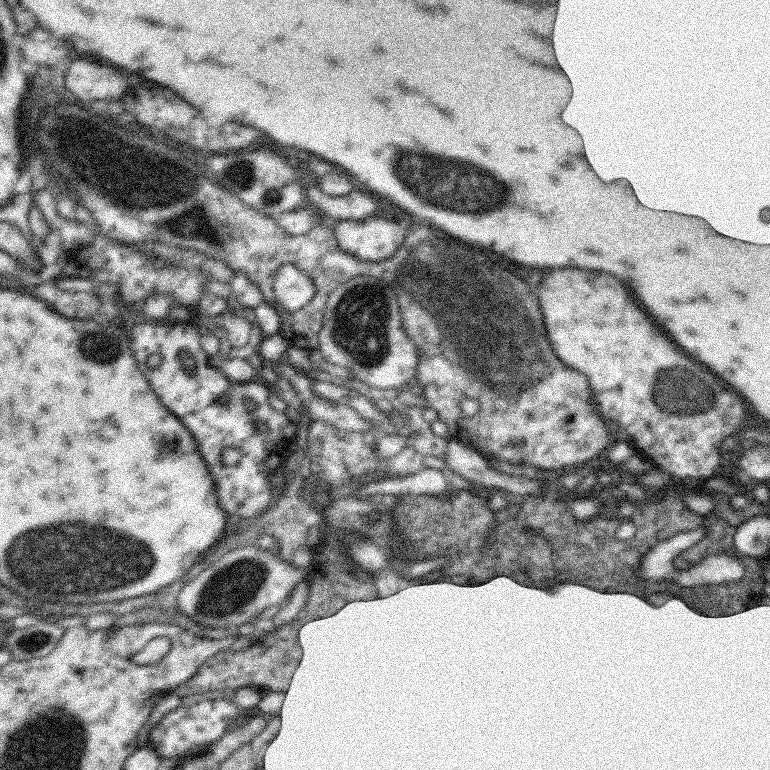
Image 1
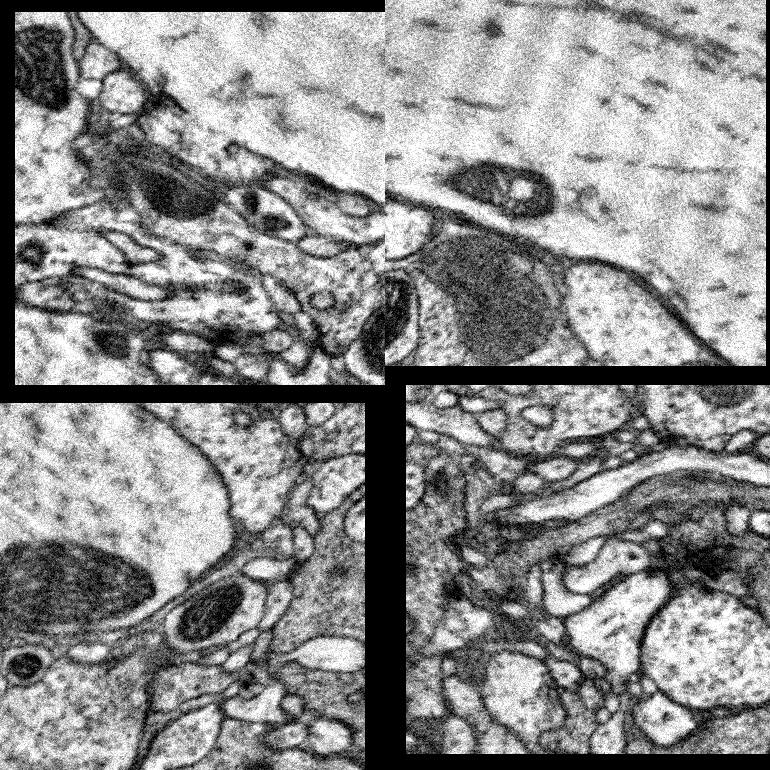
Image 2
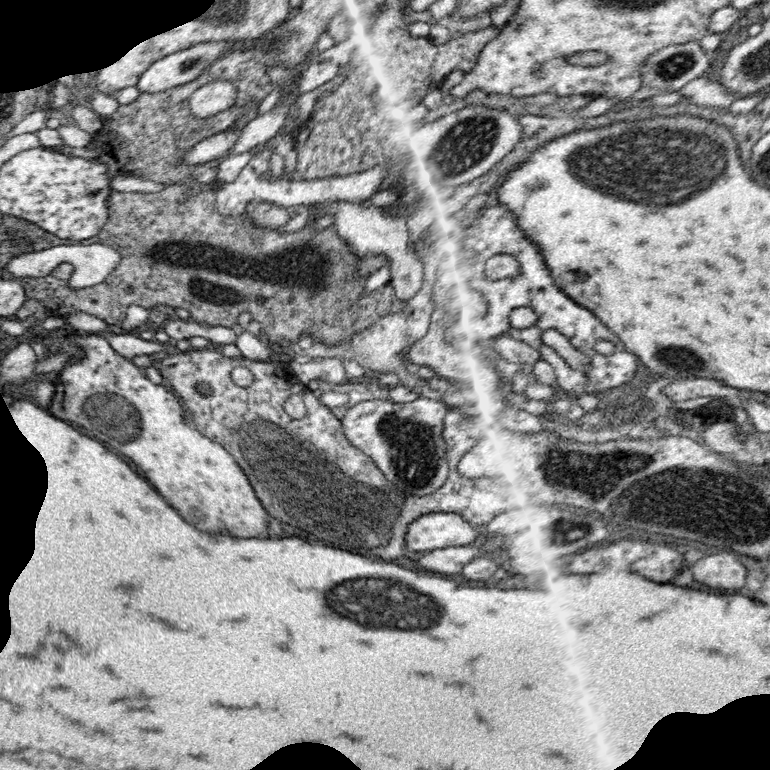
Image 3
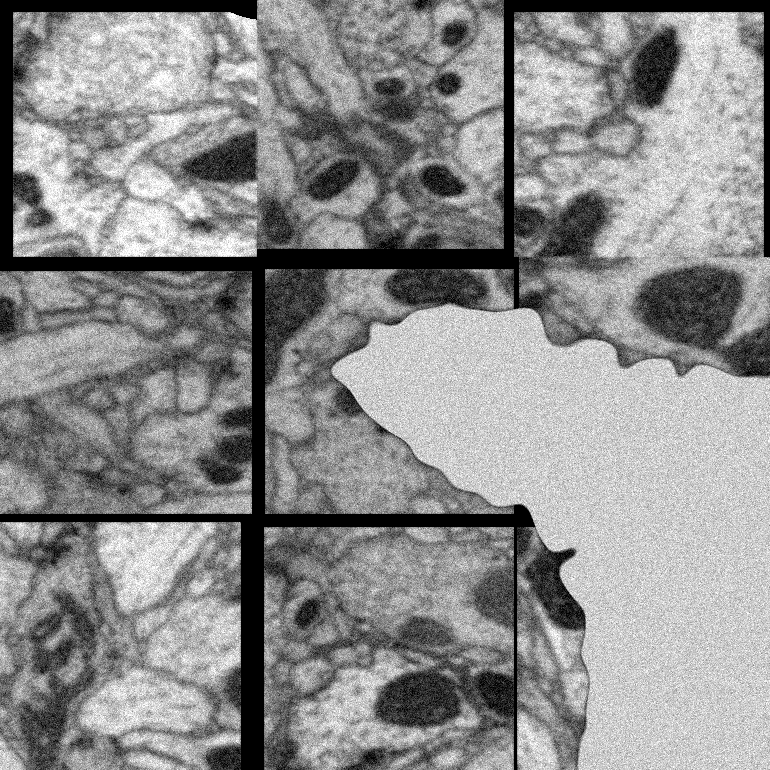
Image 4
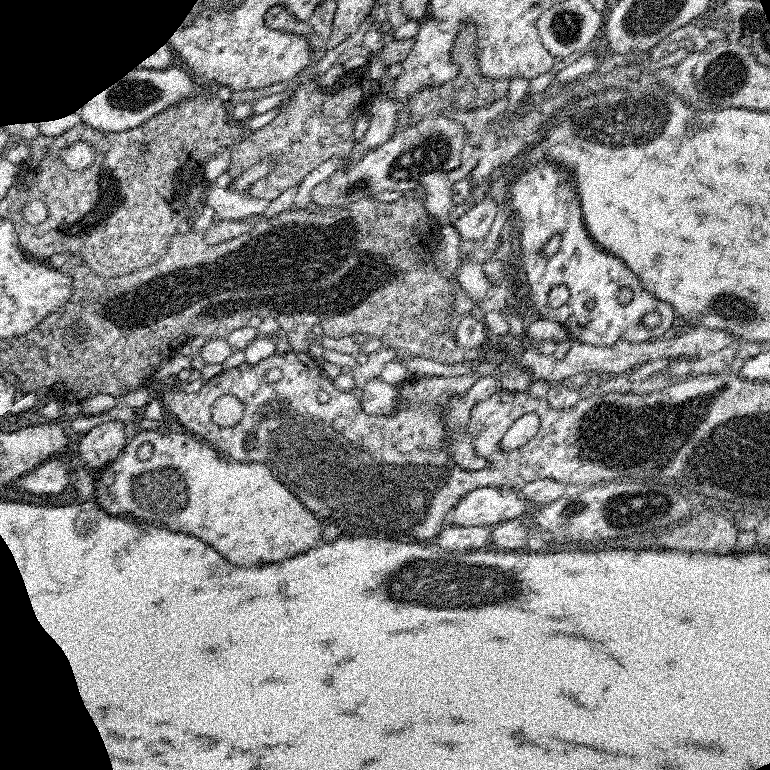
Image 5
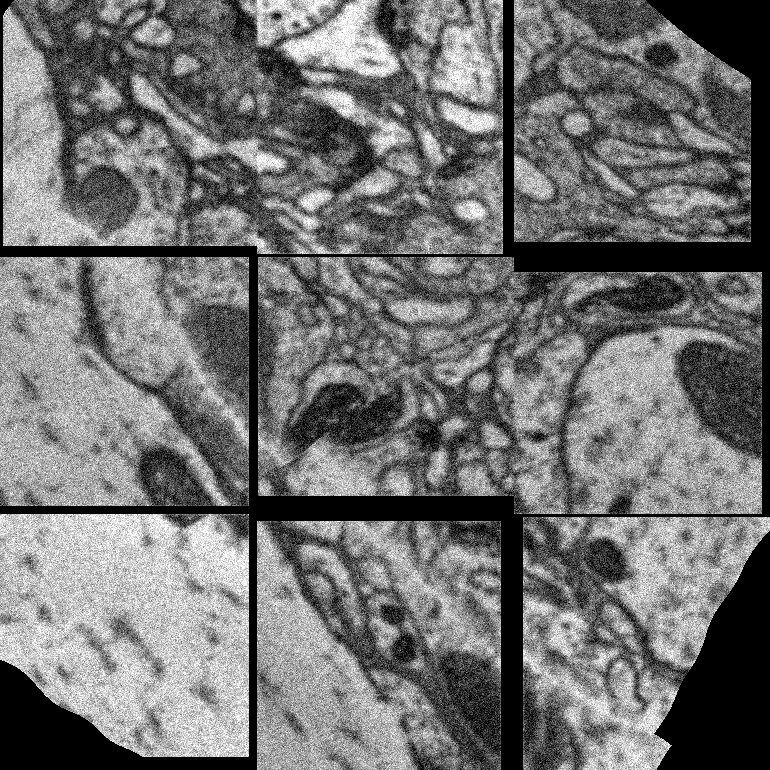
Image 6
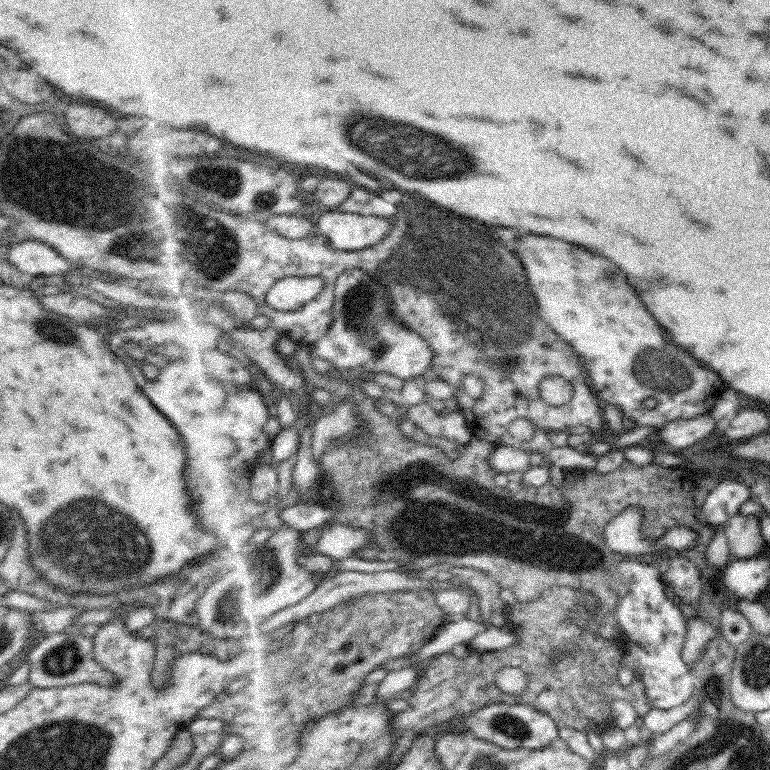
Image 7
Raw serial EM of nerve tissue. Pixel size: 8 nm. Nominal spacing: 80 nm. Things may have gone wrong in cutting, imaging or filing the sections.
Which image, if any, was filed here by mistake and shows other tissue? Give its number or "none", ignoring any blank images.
4

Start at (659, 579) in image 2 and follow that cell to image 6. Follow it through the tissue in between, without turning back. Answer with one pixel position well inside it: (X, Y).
(351, 42)

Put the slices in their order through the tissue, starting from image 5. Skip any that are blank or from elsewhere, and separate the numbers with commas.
5, 7, 3, 1, 6, 2

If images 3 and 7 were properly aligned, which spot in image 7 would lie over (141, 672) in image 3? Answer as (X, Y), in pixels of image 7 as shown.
(720, 142)

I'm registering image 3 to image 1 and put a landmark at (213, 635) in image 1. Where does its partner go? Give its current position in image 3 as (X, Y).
(477, 90)

